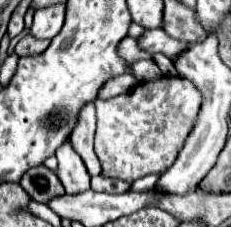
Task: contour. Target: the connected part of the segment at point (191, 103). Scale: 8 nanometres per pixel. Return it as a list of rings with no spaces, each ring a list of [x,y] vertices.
[[[162,77],[158,81],[138,83],[132,91],[112,97],[96,99],[98,129],[94,149],[102,163],[102,177],[116,177],[122,181],[136,181],[150,173],[162,173],[174,163],[182,149],[186,135],[198,115],[202,95],[194,83],[182,77]]]

